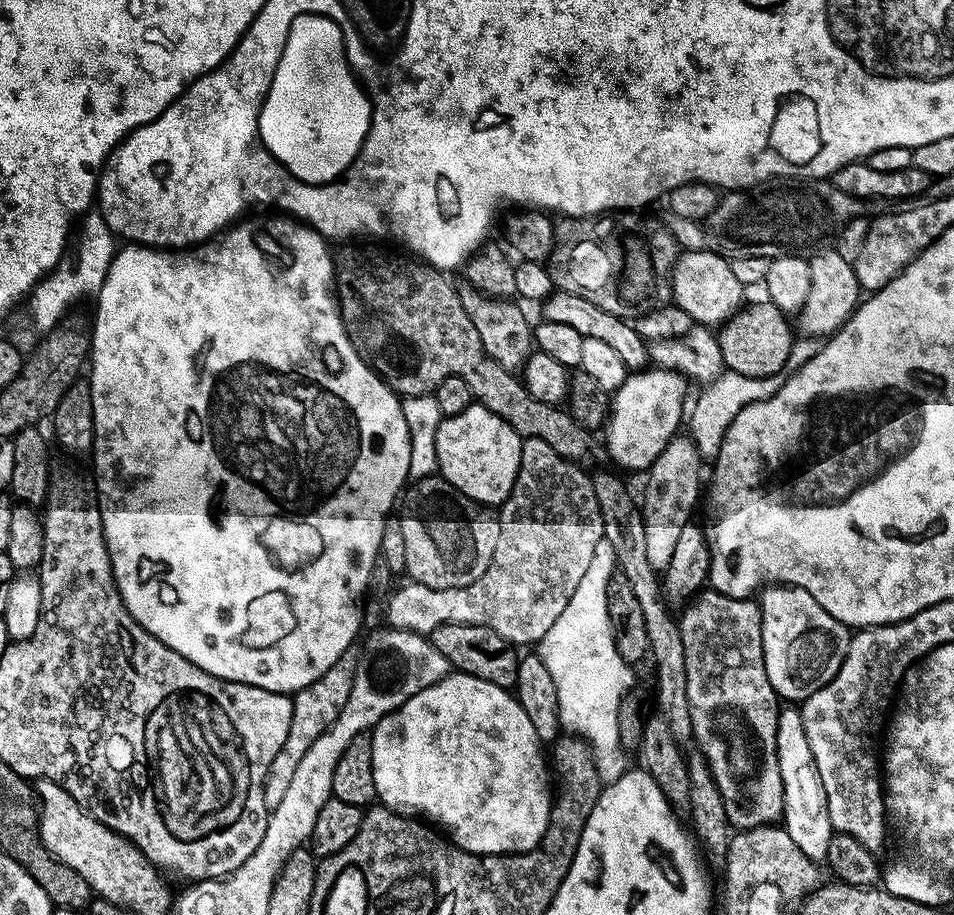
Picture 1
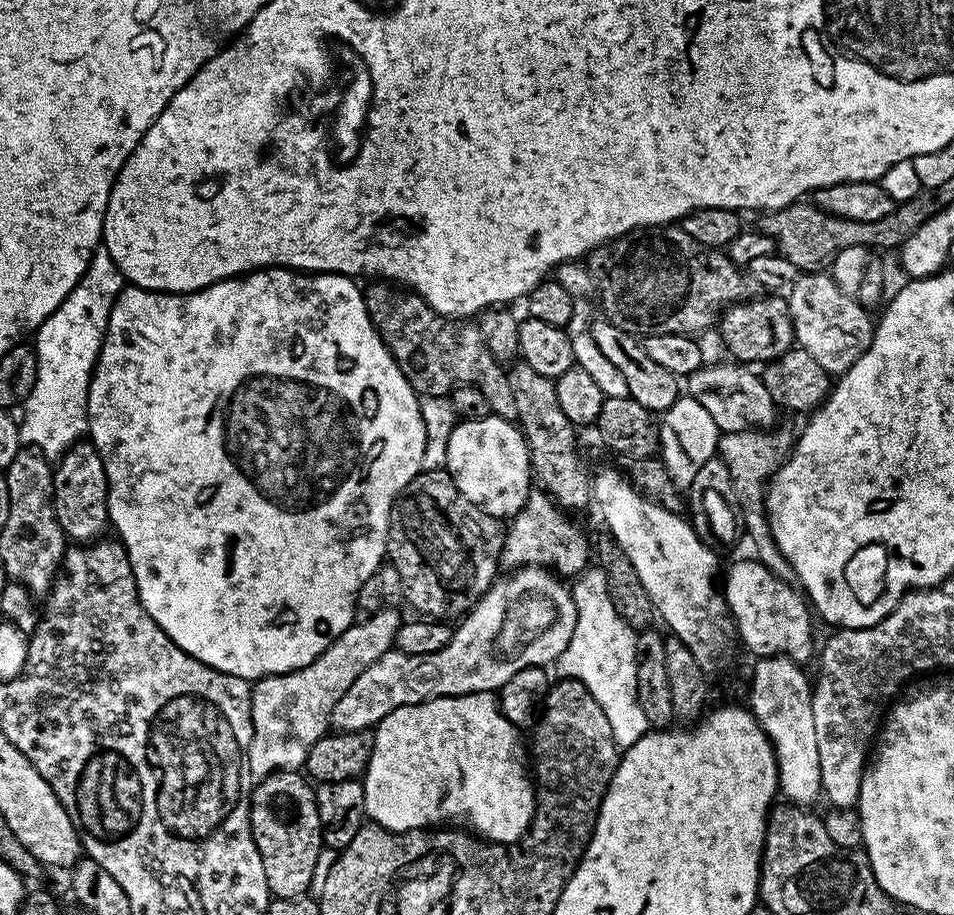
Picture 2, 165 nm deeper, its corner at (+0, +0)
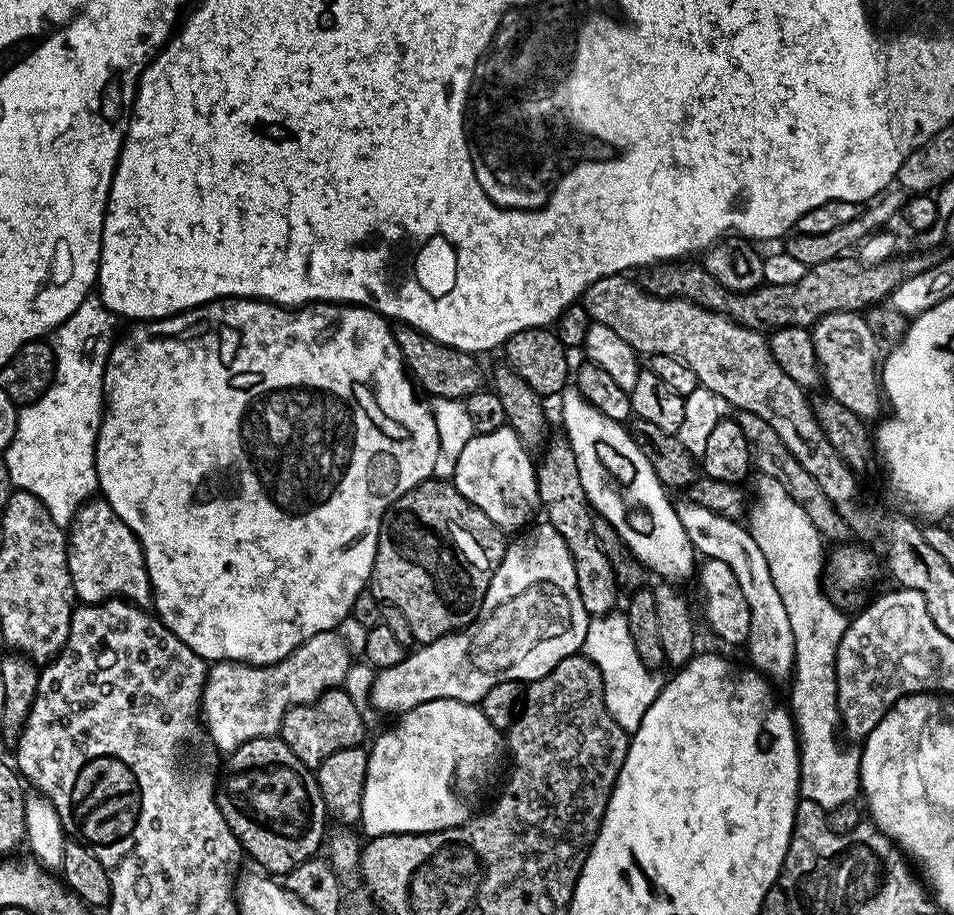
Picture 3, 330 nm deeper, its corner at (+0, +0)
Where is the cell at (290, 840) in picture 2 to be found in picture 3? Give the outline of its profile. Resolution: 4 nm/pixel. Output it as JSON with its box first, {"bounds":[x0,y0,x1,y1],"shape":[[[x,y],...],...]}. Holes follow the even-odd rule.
{"bounds":[216,735,326,874],"shape":[[[279,735],[254,738],[238,746],[227,757],[226,768],[227,764],[229,776],[219,781],[216,801],[230,830],[240,839],[241,849],[247,855],[249,852],[265,873],[286,874],[321,851],[326,840],[326,809],[316,773],[296,757],[294,750],[290,750],[290,746]]]}

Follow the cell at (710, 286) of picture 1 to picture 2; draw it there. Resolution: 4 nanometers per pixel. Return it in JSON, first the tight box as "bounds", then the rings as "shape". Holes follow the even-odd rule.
{"bounds":[718,294,796,366],"shape":[[[780,294],[762,296],[723,309],[718,320],[720,340],[728,347],[728,352],[732,355],[729,357],[745,366],[763,366],[770,360],[777,360],[794,347],[796,339],[787,299]]]}

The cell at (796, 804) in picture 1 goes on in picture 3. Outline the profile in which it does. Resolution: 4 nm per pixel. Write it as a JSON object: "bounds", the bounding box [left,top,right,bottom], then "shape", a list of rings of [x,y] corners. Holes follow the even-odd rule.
{"bounds":[676,499,796,681],"shape":[[[690,499],[681,500],[676,504],[678,522],[682,522],[682,530],[686,530],[693,548],[701,557],[726,562],[726,566],[734,570],[738,586],[742,586],[742,598],[746,598],[746,606],[750,606],[750,634],[746,649],[752,659],[751,667],[760,675],[768,677],[769,681],[787,681],[796,667],[794,634],[790,630],[786,606],[778,595],[778,589],[774,587],[774,578],[770,578],[770,566],[766,566],[762,550],[758,550],[758,542],[754,542],[741,521],[722,518],[722,514],[714,514],[714,510],[706,510]]]}

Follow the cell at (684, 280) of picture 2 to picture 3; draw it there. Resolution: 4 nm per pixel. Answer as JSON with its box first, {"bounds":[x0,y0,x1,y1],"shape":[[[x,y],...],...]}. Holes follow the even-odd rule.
{"bounds":[638,252,938,334],"shape":[[[916,252],[905,260],[900,259],[893,258],[881,264],[863,264],[855,255],[843,254],[809,267],[808,272],[802,274],[798,282],[790,282],[790,286],[763,283],[749,292],[726,290],[726,286],[717,282],[699,263],[657,262],[643,269],[644,277],[639,277],[638,283],[655,296],[692,300],[704,308],[729,316],[736,324],[771,334],[786,326],[811,329],[816,321],[831,312],[860,312],[887,301],[901,282],[934,266],[938,256],[932,252]]]}

